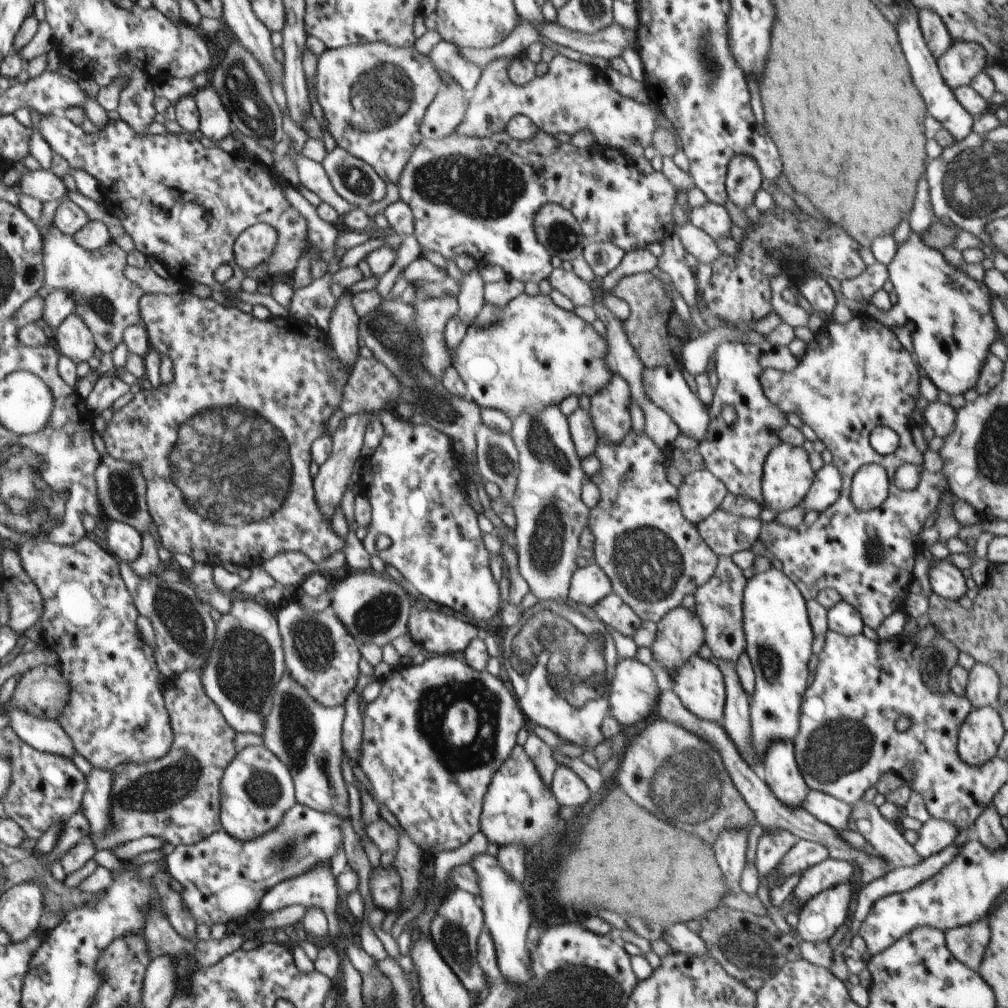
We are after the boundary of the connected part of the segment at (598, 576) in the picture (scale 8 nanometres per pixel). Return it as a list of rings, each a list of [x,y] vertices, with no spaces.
[[[598,564],[585,565],[572,574],[568,599],[593,608],[604,596],[613,593],[608,576]]]

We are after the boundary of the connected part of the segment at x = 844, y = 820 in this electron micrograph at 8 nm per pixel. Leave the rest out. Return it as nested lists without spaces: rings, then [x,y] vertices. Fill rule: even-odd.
[[[809,789],[801,808],[834,830],[852,827],[852,824],[848,822],[852,806],[828,794]]]

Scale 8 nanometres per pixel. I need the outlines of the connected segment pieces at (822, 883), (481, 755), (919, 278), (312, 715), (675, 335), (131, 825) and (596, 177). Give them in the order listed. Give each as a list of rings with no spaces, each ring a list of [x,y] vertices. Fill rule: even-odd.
[[[827,858],[823,862],[808,868],[802,872],[802,877],[798,886],[792,890],[792,896],[802,902],[802,907],[806,902],[828,888],[834,888],[842,882],[849,882],[853,875],[854,867],[845,861]]]
[[[451,655],[427,658],[420,666],[412,664],[394,667],[391,676],[382,680],[382,687],[376,700],[366,702],[362,715],[362,756],[358,760],[358,766],[372,784],[372,798],[381,806],[385,806],[396,817],[402,830],[422,850],[435,857],[440,852],[455,850],[467,844],[479,831],[481,831],[480,816],[484,794],[488,790],[488,784],[492,776],[498,772],[498,768],[508,759],[512,748],[517,746],[516,735],[525,725],[526,717],[512,697],[510,687],[506,686],[506,680],[492,676],[487,671],[476,671]]]
[[[914,230],[909,238],[896,244],[896,254],[888,264],[889,279],[898,296],[897,303],[890,310],[880,310],[868,303],[866,314],[886,326],[912,326],[912,344],[916,356],[914,361],[926,372],[926,376],[938,388],[948,395],[964,395],[967,390],[974,389],[978,383],[984,360],[990,353],[992,342],[1001,340],[1001,333],[994,322],[990,311],[990,290],[984,282],[976,282],[960,268],[954,268],[944,260],[943,254],[923,244],[921,236]]]
[[[286,670],[274,688],[272,707],[266,720],[262,739],[264,746],[288,768],[292,776],[297,803],[319,812],[332,812],[344,818],[342,826],[343,848],[348,870],[354,871],[360,879],[359,891],[363,901],[368,900],[371,891],[369,882],[371,863],[364,849],[364,843],[354,832],[349,812],[348,792],[342,778],[342,722],[343,706],[320,706],[308,690],[298,684]]]
[[[653,272],[624,276],[612,290],[604,291],[604,295],[616,296],[624,300],[631,309],[631,316],[623,321],[622,328],[628,336],[630,346],[636,350],[645,368],[656,366],[674,366],[684,373],[682,364],[682,348],[686,342],[701,336],[696,326],[686,326],[675,312],[675,306],[666,296],[662,282]]]
[[[188,670],[178,677],[171,676],[164,682],[164,702],[171,716],[172,732],[175,734],[174,743],[168,754],[158,760],[150,760],[143,764],[127,763],[114,768],[112,780],[112,824],[114,828],[108,834],[91,834],[94,848],[97,851],[110,850],[118,844],[126,844],[146,836],[160,836],[162,840],[179,845],[192,845],[207,839],[214,832],[223,830],[220,822],[220,780],[226,766],[232,762],[236,754],[235,738],[237,733],[226,722],[219,706],[207,696],[200,681],[200,674]]]
[[[505,131],[500,132],[499,135],[484,138],[453,133],[451,136],[438,140],[423,139],[416,146],[416,150],[412,152],[406,166],[402,168],[397,186],[400,191],[400,200],[406,202],[408,208],[412,210],[415,228],[413,234],[419,243],[421,256],[427,251],[434,251],[440,253],[446,260],[454,260],[457,256],[466,254],[476,259],[478,266],[484,267],[488,264],[500,266],[506,272],[507,277],[520,280],[524,284],[528,282],[539,284],[542,280],[547,280],[553,270],[551,256],[544,249],[544,246],[538,242],[536,232],[534,232],[534,216],[544,204],[555,203],[568,210],[578,220],[585,242],[610,242],[618,248],[622,248],[625,253],[632,252],[636,248],[638,250],[647,248],[652,243],[662,243],[667,235],[673,233],[675,226],[672,210],[674,210],[674,204],[677,200],[676,188],[668,182],[668,178],[662,172],[652,172],[648,175],[640,174],[632,160],[624,157],[619,150],[612,149],[608,152],[596,152],[592,155],[588,148],[580,150],[580,148],[576,148],[570,143],[562,144],[554,136],[541,131],[536,132],[534,138],[528,141],[514,140]]]

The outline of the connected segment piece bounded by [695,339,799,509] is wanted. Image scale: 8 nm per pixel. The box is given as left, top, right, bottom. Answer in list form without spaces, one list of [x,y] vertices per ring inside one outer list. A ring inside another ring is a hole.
[[[727,339],[716,346],[713,358],[718,376],[718,388],[712,403],[707,406],[710,424],[702,442],[696,444],[702,456],[703,468],[716,476],[726,486],[727,491],[737,496],[756,500],[765,509],[764,496],[760,488],[760,474],[763,473],[768,454],[782,441],[780,431],[788,425],[787,415],[774,406],[762,392],[760,374],[764,370],[775,369],[779,372],[792,372],[799,361],[789,348],[783,345],[761,341],[757,344],[729,342]],[[730,405],[736,413],[736,420],[728,424],[721,416],[721,409]]]

